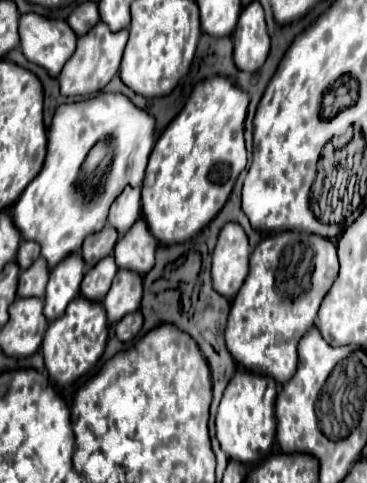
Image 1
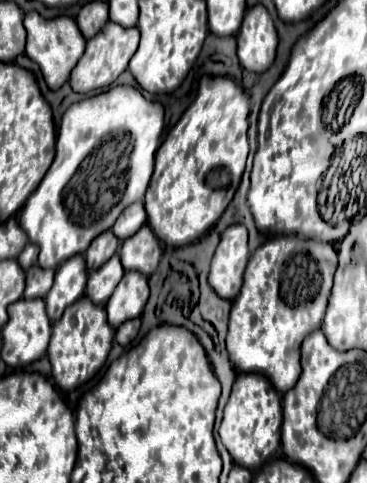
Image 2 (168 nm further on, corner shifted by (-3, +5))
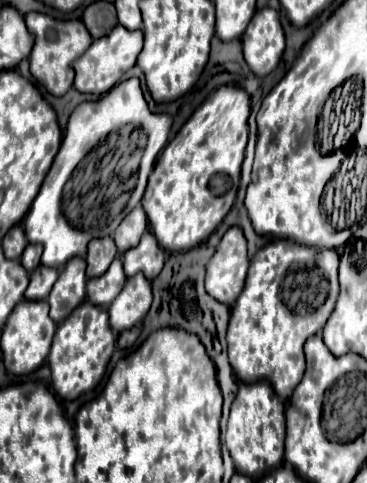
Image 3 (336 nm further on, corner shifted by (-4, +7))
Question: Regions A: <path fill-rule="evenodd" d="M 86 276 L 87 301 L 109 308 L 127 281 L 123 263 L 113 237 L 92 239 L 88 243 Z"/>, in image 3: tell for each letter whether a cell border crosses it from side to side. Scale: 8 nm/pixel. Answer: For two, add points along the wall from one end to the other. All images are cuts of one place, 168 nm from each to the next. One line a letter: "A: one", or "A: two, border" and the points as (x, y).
A: two, border (119, 256), (101, 275), (87, 279)

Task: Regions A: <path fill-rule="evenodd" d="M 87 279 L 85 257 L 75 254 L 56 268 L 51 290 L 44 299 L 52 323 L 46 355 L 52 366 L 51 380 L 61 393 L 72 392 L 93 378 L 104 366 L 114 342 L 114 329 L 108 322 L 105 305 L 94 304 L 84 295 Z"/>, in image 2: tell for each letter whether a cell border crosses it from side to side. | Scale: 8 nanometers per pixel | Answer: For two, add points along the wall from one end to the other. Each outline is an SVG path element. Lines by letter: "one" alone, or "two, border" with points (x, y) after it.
A: two, border (84, 295), (81, 295), (72, 302), (63, 311), (60, 318), (52, 323)

